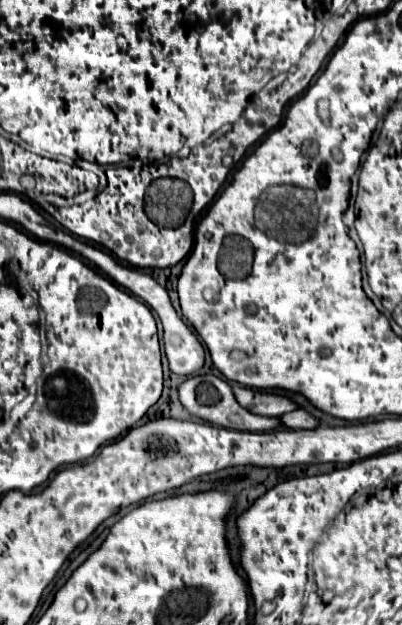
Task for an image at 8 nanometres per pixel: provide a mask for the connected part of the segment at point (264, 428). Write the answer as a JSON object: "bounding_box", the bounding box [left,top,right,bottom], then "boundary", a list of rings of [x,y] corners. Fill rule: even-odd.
{"bounding_box":[179,374,279,432],"boundary":[[[195,374],[191,378],[187,378],[183,384],[179,384],[179,400],[185,406],[185,410],[205,422],[211,422],[215,426],[221,428],[231,428],[231,430],[245,430],[245,432],[269,432],[279,428],[279,420],[277,418],[263,418],[263,416],[255,416],[249,410],[243,410],[243,406],[239,406],[235,402],[235,396],[231,394],[231,386],[213,376],[213,374]]]}

